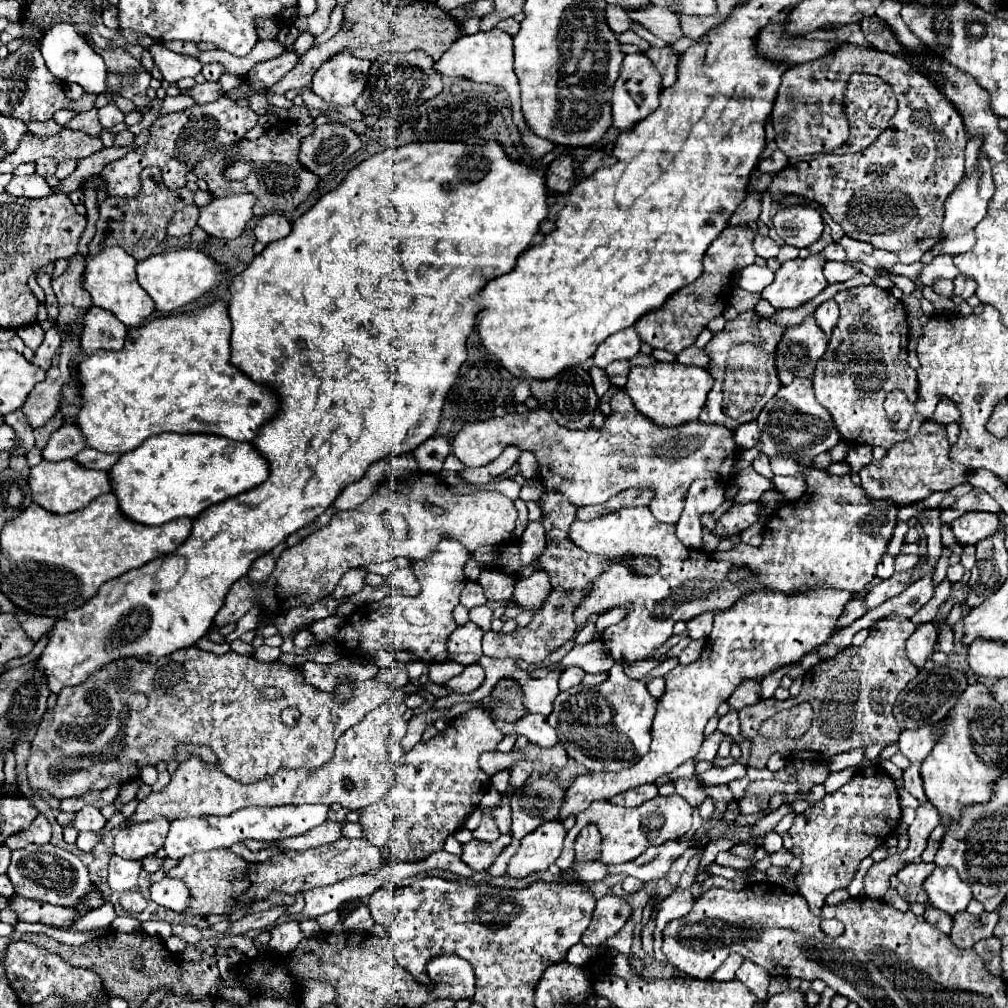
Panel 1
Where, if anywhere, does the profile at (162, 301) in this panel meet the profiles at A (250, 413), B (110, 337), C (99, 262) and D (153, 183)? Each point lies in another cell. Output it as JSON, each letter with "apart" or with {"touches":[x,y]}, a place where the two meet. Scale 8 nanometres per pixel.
{"A":{"touches":[168,312]},"B":"apart","C":{"touches":[144,289]},"D":{"touches":[147,257]}}

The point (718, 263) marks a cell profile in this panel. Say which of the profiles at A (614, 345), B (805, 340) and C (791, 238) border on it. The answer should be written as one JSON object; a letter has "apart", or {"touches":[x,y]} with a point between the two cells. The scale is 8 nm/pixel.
{"A":{"touches":[637,333]},"B":"apart","C":"apart"}

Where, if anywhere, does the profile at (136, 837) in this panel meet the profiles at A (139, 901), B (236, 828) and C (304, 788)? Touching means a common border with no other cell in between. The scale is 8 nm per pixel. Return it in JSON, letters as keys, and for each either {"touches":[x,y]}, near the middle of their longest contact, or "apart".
{"A":"apart","B":{"touches":[166,836]},"C":{"touches":[150,819]}}

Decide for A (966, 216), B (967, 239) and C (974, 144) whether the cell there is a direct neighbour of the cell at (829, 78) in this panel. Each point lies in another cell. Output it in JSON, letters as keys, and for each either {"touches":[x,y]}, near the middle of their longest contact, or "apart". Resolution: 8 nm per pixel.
{"A":{"touches":[943,207]},"B":{"touches":[930,249]},"C":{"touches":[964,157]}}

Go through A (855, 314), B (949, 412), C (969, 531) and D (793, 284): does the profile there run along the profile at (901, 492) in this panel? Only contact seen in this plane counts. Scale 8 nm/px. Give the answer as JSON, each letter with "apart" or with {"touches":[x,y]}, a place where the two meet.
{"A":{"touches":[909,439]},"B":{"touches":[938,421]},"C":"apart","D":"apart"}

